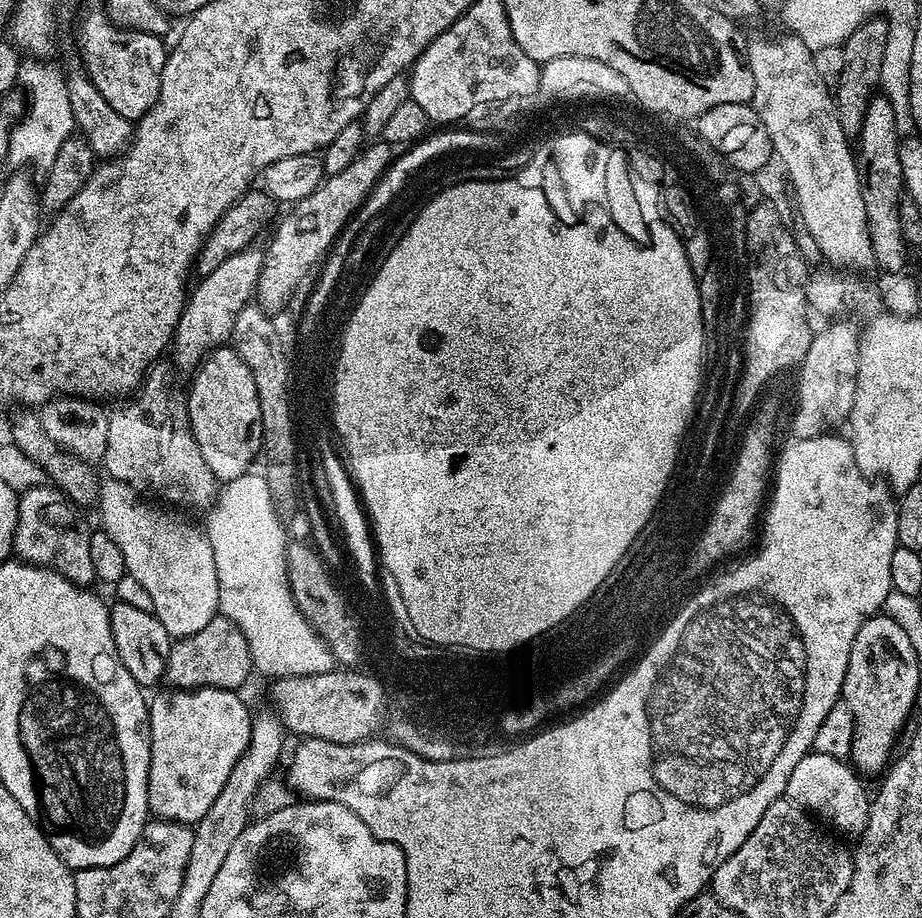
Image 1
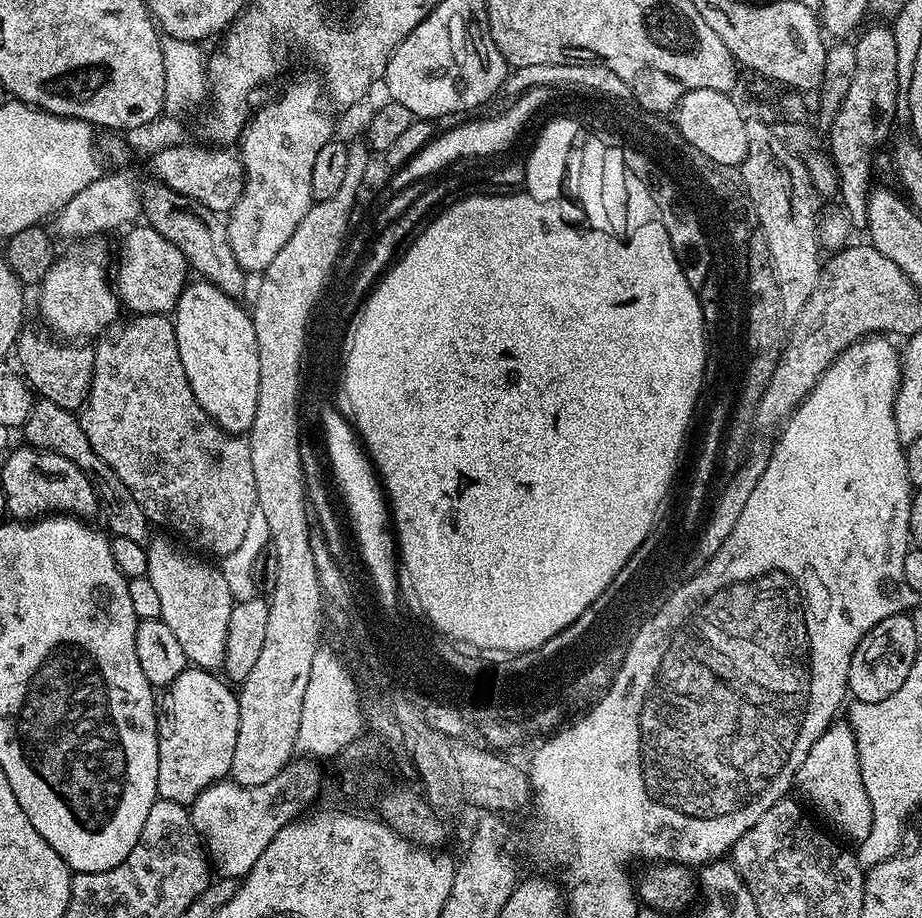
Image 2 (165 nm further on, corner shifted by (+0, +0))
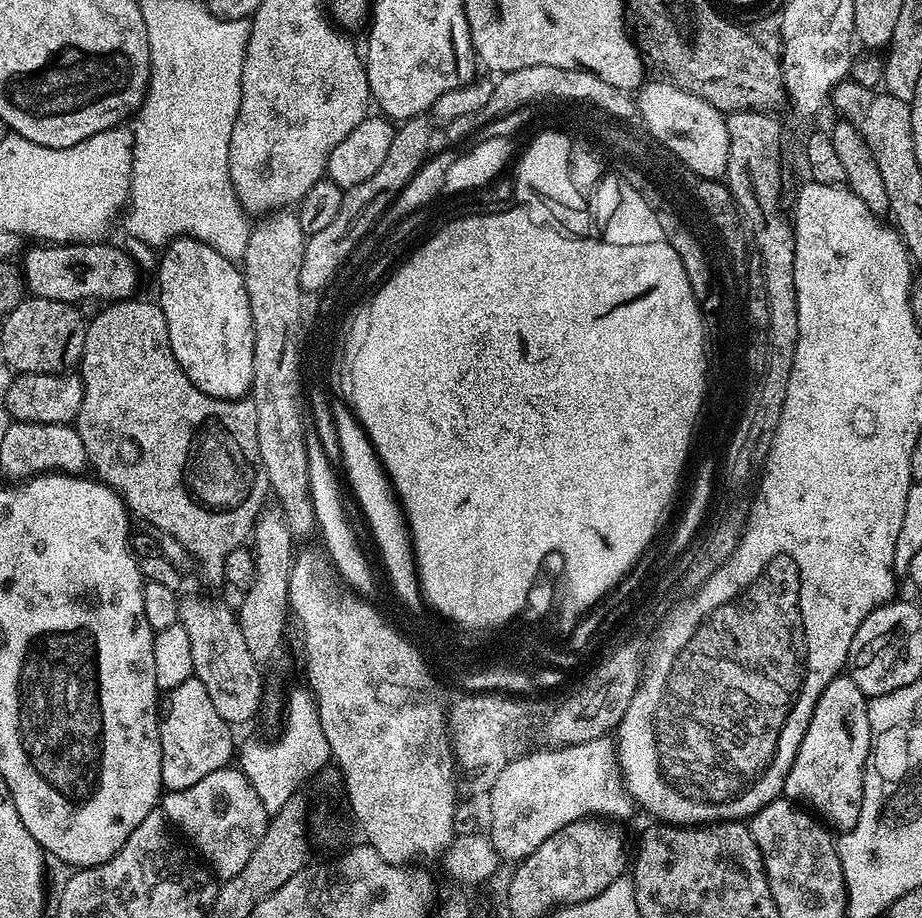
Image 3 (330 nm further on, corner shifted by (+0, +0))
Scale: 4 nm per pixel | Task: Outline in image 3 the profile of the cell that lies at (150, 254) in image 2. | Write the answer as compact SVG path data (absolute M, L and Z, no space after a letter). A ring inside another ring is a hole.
M93 242L90 244L52 244L51 246L32 246L22 256L22 271L27 291L33 296L54 298L58 302L76 304L80 300L104 300L100 302L115 302L127 300L136 288L137 261L128 255L123 247L115 248L109 242Z

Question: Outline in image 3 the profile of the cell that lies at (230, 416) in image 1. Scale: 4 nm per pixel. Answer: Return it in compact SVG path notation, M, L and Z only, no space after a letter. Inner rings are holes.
M177 238L163 249L162 255L158 303L166 318L174 358L178 358L186 378L190 378L198 390L219 400L247 397L252 390L254 374L254 330L243 271L201 240Z

